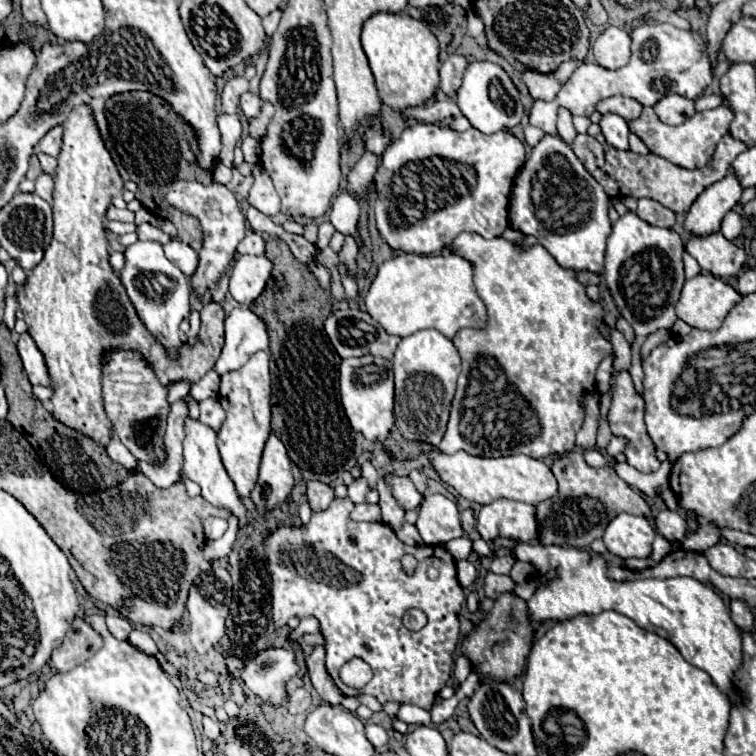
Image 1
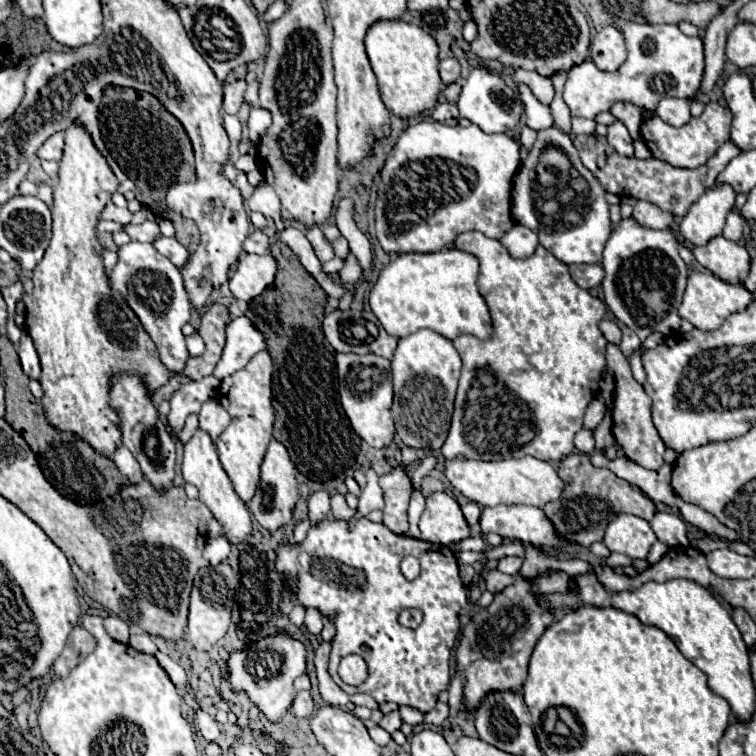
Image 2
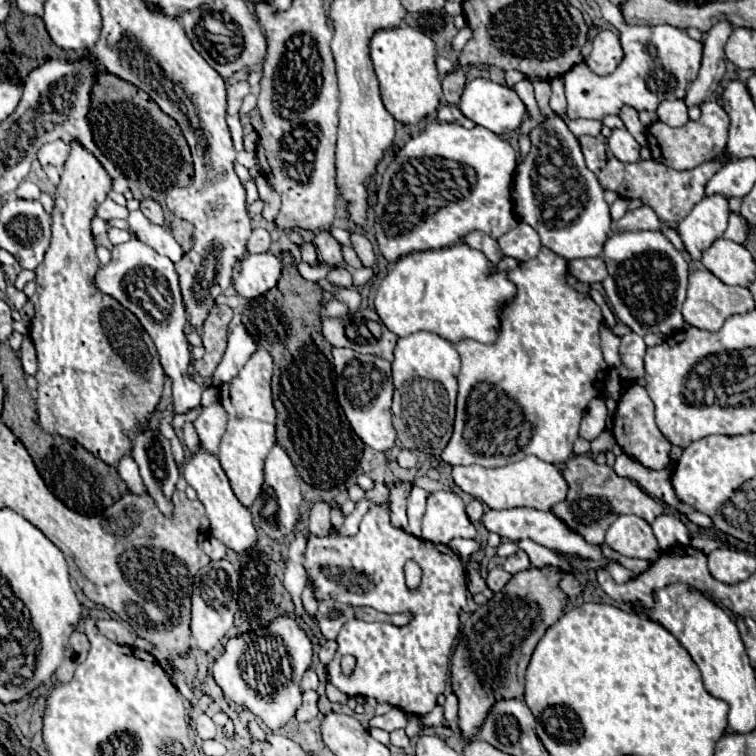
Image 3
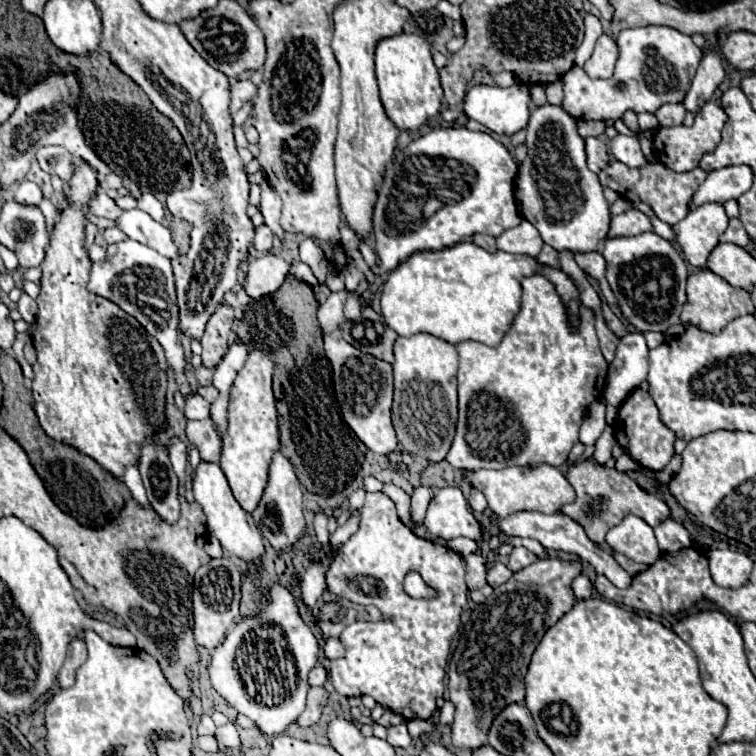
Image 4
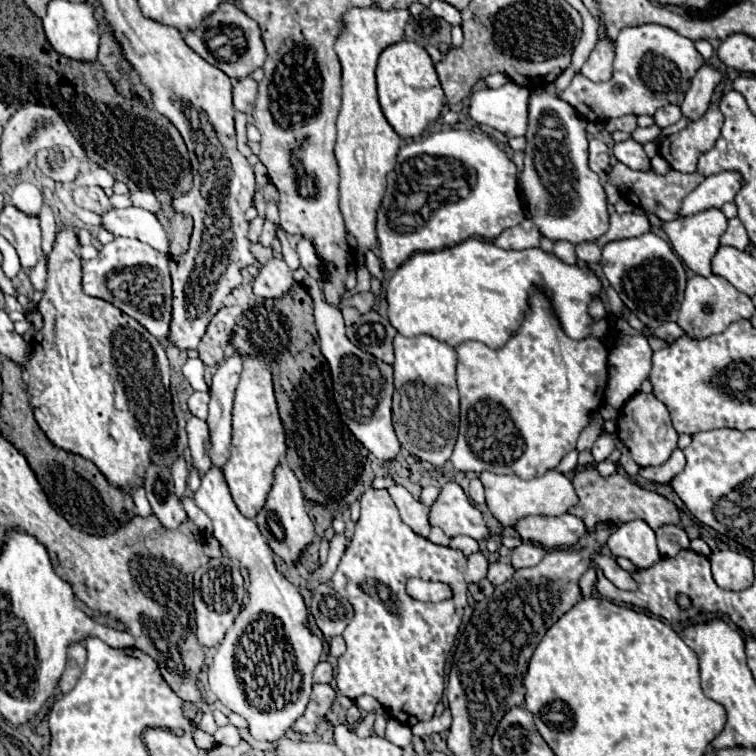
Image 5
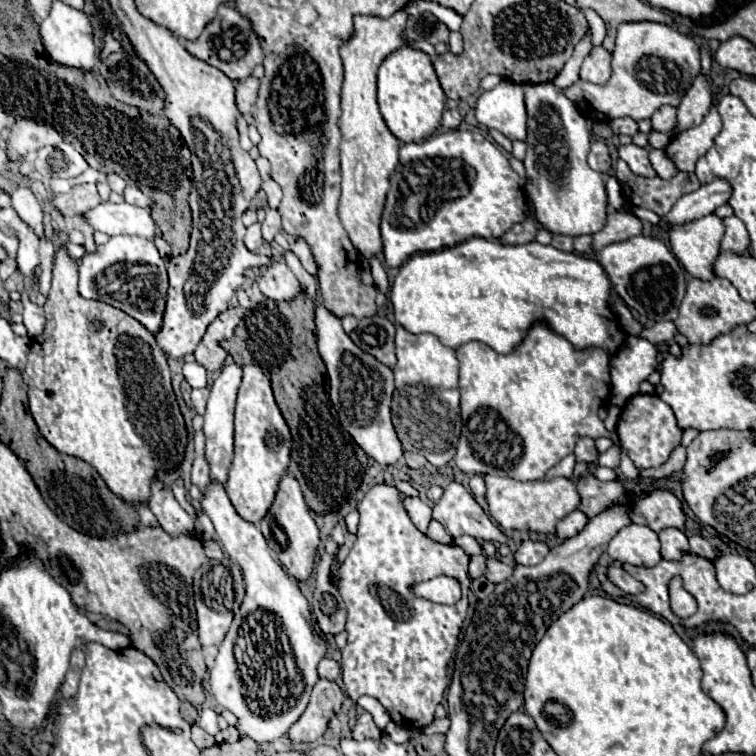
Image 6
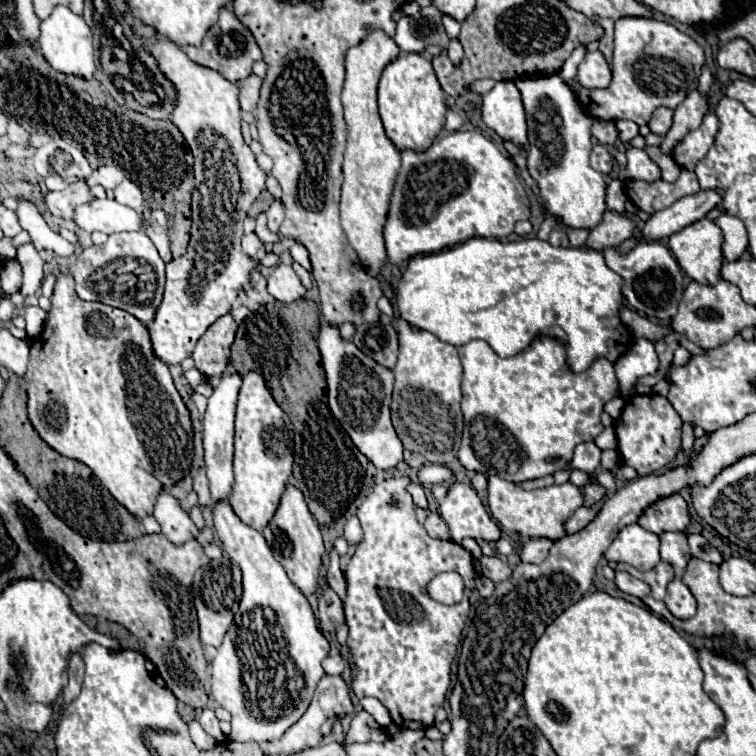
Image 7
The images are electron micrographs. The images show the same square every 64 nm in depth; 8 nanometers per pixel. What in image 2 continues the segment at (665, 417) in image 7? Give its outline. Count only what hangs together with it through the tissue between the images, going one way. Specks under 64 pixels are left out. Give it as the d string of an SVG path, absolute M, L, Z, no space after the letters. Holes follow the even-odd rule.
M608 344L606 362L608 362L608 368L614 372L614 378L616 378L614 404L612 404L612 432L614 432L614 438L622 446L626 458L630 458L632 462L636 462L642 468L658 470L664 464L662 454L664 454L666 448L664 448L660 436L656 436L656 428L652 428L652 416L650 416L650 404L652 402L648 400L644 388L632 378L630 364L628 364L626 356L620 352L618 346Z

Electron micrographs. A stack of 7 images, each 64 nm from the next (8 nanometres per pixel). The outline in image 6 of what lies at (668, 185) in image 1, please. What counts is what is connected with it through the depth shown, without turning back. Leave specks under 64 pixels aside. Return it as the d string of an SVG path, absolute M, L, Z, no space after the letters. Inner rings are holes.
M618 160L614 176L622 186L624 198L632 206L648 208L658 216L666 216L672 210L672 206L678 202L678 198L700 188L700 180L694 174L678 172L670 180L662 180L660 176L644 178L634 174L628 168L628 164L624 164L622 160Z

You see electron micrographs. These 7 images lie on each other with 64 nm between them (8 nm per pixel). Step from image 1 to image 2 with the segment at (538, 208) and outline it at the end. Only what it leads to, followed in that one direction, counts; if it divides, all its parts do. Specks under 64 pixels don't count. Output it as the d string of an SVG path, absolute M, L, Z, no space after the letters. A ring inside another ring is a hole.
M556 126L538 132L538 138L536 138L528 158L522 162L522 166L514 178L512 218L518 224L534 230L540 238L540 244L548 252L552 252L560 262L564 262L568 266L570 264L600 264L602 262L604 244L612 232L606 190L592 176L592 172L588 168L584 168L584 164L580 162L580 156L576 154L576 148L572 146L572 140L564 132L560 132ZM554 150L562 152L566 160L556 160Z

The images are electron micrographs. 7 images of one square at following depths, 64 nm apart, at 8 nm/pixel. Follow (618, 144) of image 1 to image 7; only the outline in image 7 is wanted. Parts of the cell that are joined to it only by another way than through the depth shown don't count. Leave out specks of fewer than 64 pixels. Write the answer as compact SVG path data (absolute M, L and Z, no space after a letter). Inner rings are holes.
M628 148L626 158L628 158L628 166L626 166L626 170L622 170L620 180L634 178L634 180L652 182L652 180L660 178L660 168L648 158L648 154L644 150Z

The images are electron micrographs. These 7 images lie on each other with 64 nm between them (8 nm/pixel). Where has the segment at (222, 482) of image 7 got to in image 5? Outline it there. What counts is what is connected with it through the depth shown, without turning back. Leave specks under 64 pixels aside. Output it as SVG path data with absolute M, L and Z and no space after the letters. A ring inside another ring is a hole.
M232 354L226 358L210 386L210 412L208 412L208 426L210 426L210 438L212 438L212 450L210 458L214 466L222 468L224 460L228 458L228 440L230 440L230 412L232 412L232 402L234 402L234 390L238 384L238 376L242 372L242 362L244 356Z

